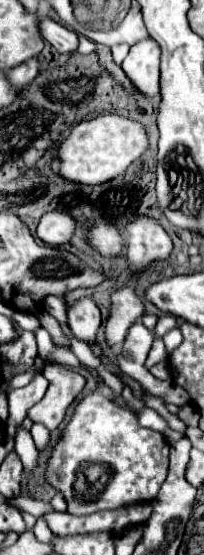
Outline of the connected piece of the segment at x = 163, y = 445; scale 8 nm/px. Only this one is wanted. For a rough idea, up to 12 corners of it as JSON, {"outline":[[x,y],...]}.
{"outline":[[92,392],[48,458],[68,514],[154,500],[170,446]]}

